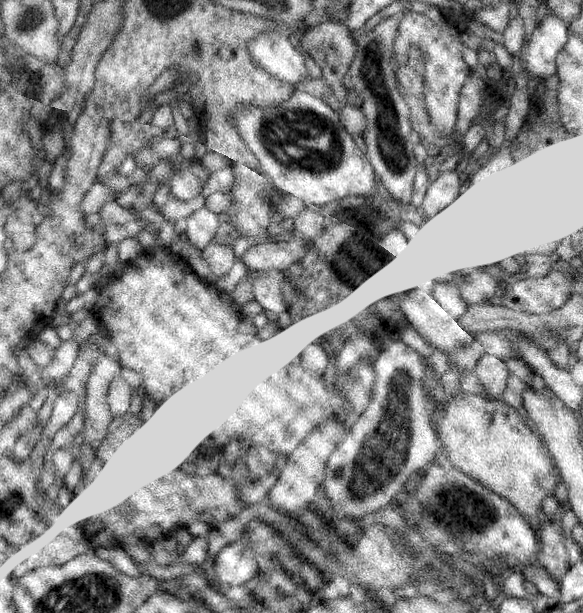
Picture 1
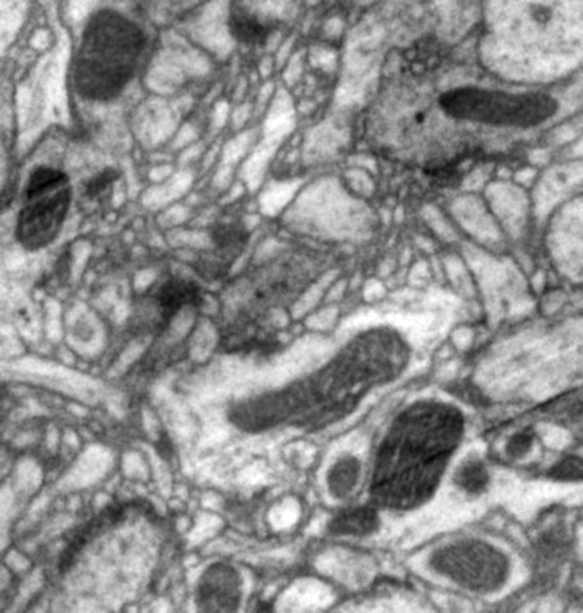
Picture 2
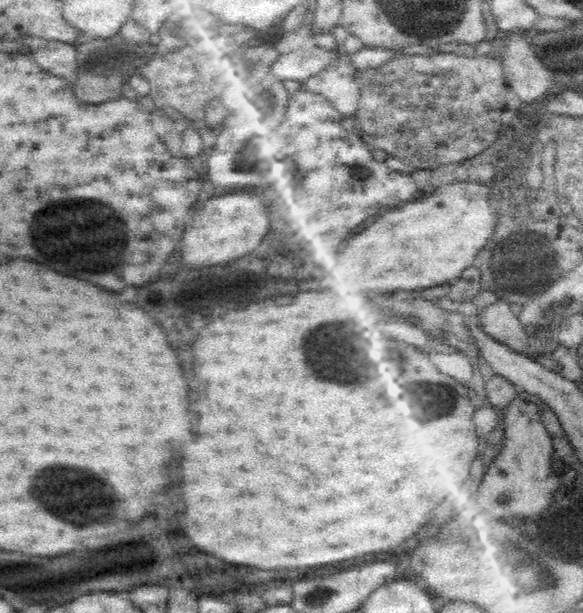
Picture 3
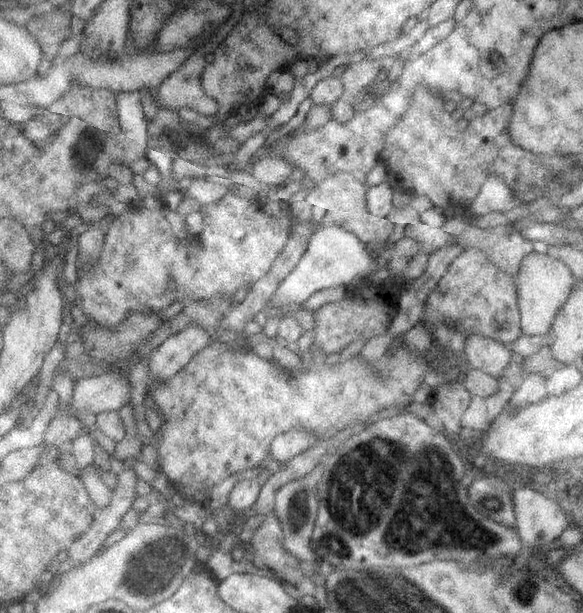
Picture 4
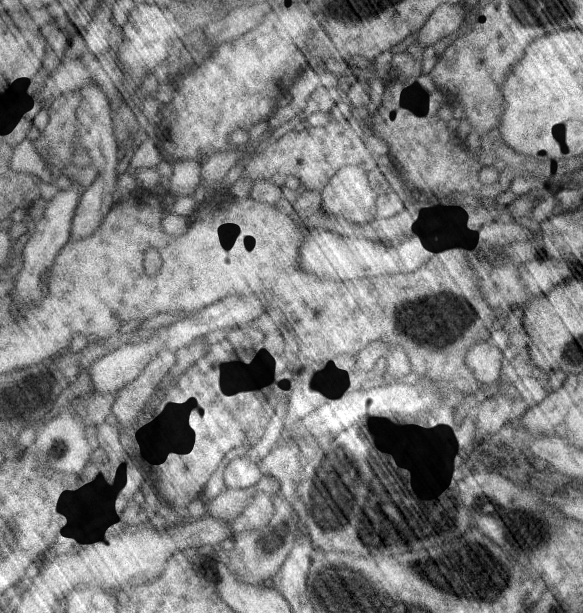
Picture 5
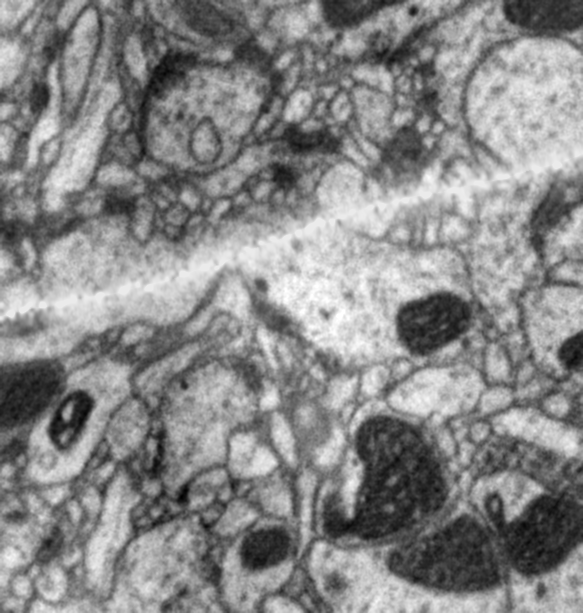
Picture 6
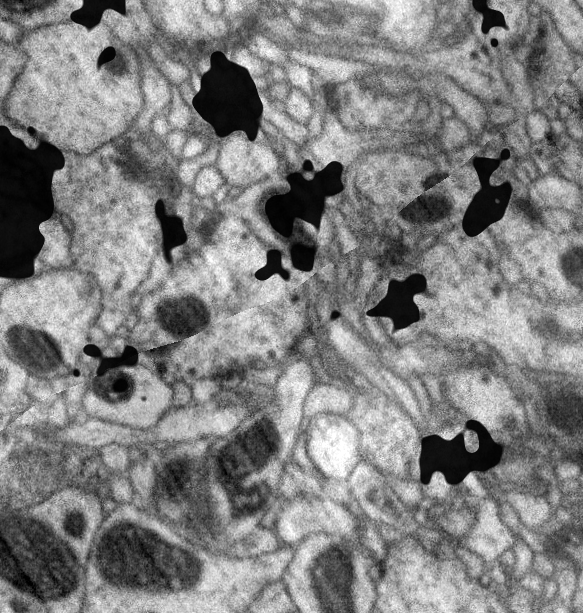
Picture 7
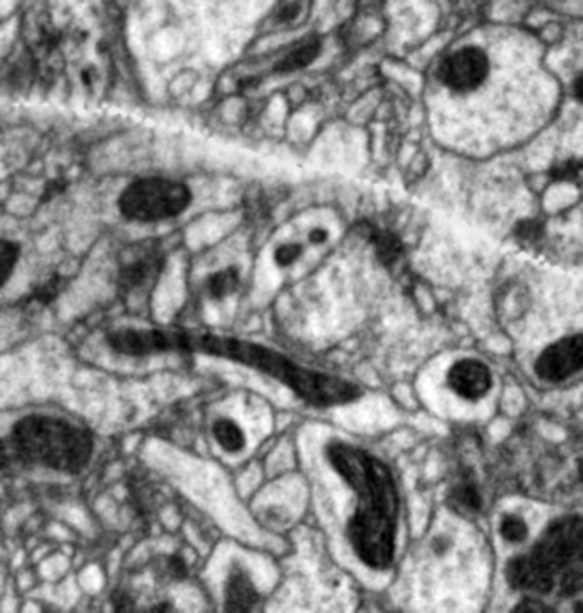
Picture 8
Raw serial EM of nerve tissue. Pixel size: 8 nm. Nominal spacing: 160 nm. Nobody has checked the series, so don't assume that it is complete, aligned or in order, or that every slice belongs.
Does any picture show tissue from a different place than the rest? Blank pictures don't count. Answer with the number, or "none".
3

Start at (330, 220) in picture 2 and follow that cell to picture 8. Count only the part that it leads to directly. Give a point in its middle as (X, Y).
(340, 152)

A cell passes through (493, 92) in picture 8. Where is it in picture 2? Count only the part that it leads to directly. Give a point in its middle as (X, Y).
(544, 15)

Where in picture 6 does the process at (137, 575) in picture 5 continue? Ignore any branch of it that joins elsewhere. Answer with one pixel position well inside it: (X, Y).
(241, 512)

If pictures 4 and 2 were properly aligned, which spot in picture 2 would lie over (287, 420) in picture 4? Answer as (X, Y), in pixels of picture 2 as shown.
(306, 417)

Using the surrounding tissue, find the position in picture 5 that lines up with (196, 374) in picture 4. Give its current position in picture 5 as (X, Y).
(184, 371)

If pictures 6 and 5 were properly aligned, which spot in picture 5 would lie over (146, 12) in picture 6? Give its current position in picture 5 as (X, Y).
(155, 9)

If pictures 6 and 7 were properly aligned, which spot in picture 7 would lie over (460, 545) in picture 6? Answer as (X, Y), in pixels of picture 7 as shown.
(117, 557)

